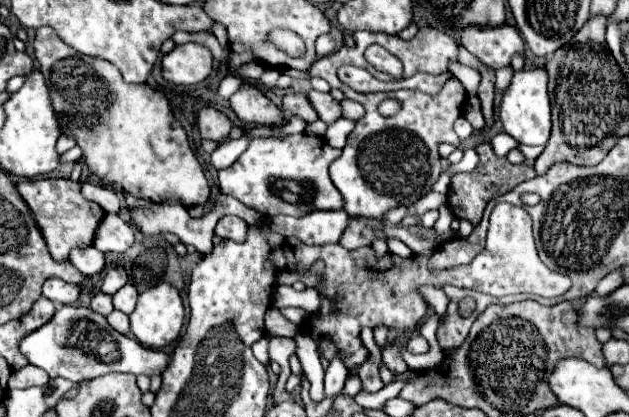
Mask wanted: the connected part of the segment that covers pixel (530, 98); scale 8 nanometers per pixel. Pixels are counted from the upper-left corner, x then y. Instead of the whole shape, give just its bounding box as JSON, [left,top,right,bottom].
[499,68,551,144]

